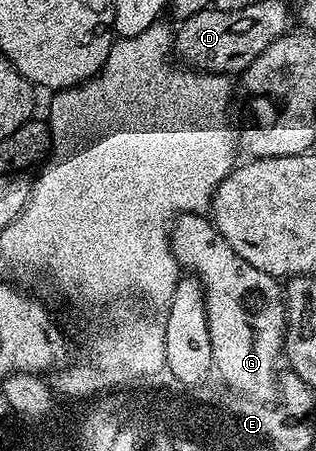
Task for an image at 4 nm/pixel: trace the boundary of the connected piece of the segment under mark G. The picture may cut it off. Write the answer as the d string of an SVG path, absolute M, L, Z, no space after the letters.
M183 212L176 220L172 221L171 231L169 233L169 245L171 250L175 254L177 261L181 263L182 269L188 270L192 275L197 277L199 283L201 283L201 289L205 291L205 305L207 306L207 330L211 334L211 354L213 355L213 366L216 372L216 375L221 375L219 378L221 384L228 384L230 386L237 385L237 388L241 388L241 391L253 393L253 396L267 397L270 396L270 388L272 388L272 375L273 375L273 359L278 358L282 355L284 346L285 346L285 293L283 291L282 285L279 283L278 277L267 274L266 272L260 272L255 270L255 266L251 266L251 262L243 262L243 258L239 258L239 254L235 254L235 250L231 250L231 246L227 246L227 242L223 238L223 234L219 234L219 230L214 226L212 219L208 215L198 214L196 212Z

